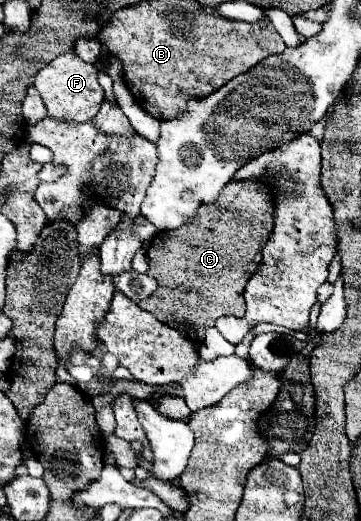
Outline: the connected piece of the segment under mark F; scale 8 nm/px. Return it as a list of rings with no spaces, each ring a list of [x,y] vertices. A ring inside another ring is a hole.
[[[63,53],[51,63],[47,63],[37,75],[33,87],[39,91],[49,117],[69,119],[69,121],[87,121],[93,119],[105,99],[105,93],[97,81],[97,67],[85,63],[75,53]]]

